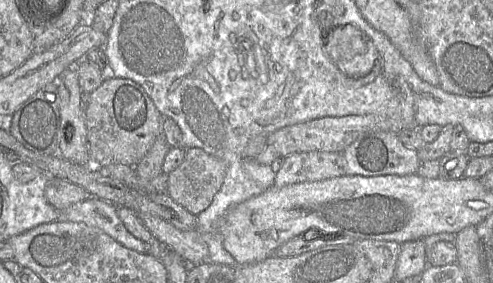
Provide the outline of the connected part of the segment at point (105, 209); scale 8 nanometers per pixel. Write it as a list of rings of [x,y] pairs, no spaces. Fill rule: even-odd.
[[[89,197],[84,201],[73,204],[64,211],[59,211],[60,217],[58,220],[83,223],[87,226],[100,229],[126,248],[132,249],[141,254],[148,253],[148,244],[134,237],[125,228],[123,222],[117,214],[117,207],[122,206],[115,206],[107,201],[101,200],[96,197]]]

